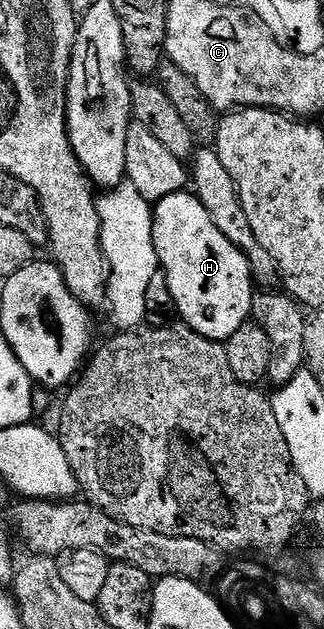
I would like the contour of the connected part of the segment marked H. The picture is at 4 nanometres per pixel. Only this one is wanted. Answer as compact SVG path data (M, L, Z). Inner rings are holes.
M182 190L167 194L167 198L156 201L153 209L153 237L160 271L171 286L171 298L175 298L177 316L190 328L212 340L225 342L244 324L250 323L253 315L252 298L255 281L249 269L249 259L211 222L211 214L203 202L192 191Z

